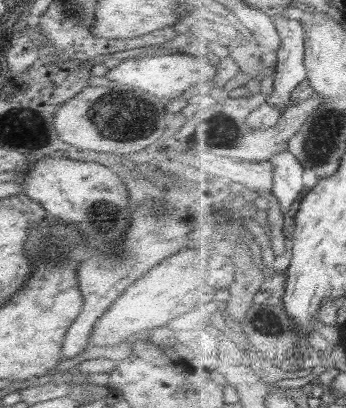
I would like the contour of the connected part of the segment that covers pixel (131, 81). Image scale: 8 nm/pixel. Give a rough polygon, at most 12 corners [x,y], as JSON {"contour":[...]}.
{"contour":[[179,53],[122,60],[105,77],[175,107],[209,83],[209,59]]}

